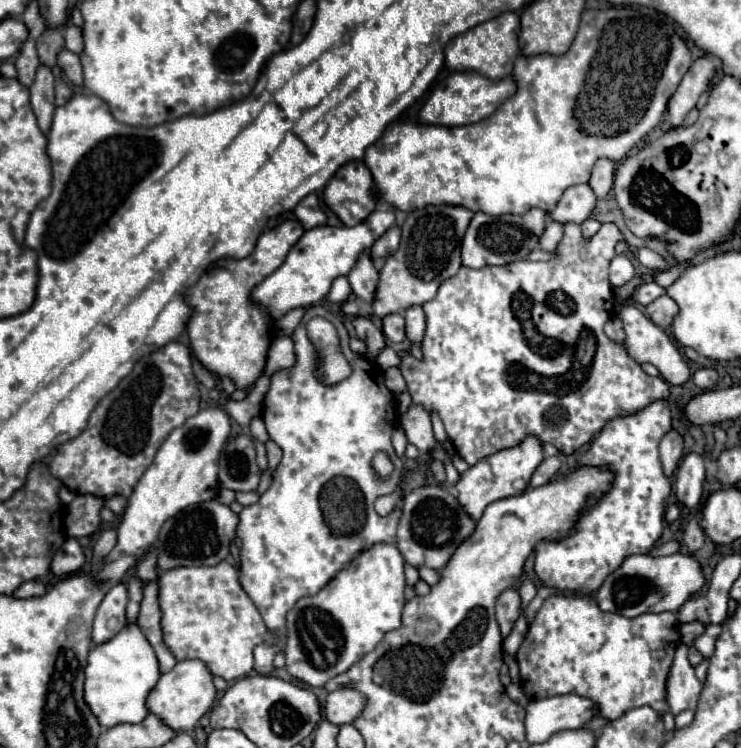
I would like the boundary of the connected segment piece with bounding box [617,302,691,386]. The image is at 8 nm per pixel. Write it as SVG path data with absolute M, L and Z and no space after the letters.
M623 304L621 310L619 310L619 320L623 322L623 328L625 328L625 334L627 334L627 340L625 340L625 350L627 354L637 360L639 364L643 362L649 362L653 366L657 366L661 378L667 382L667 384L673 384L673 386L681 386L685 384L689 378L691 378L691 370L689 370L689 364L687 360L683 358L683 354L679 352L679 348L671 342L671 338L665 334L663 328L659 328L657 324L653 324L639 308L635 308L633 304Z

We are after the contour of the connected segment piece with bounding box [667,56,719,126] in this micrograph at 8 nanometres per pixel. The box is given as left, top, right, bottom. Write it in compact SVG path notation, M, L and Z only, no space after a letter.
M703 56L693 62L687 76L683 76L679 88L669 100L667 116L673 126L679 126L685 120L685 116L695 108L699 96L707 90L709 80L715 74L717 66L719 66L719 60L711 56Z

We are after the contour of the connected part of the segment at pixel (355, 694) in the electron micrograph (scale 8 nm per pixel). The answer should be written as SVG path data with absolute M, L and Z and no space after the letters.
M345 686L345 688L339 688L327 696L323 714L325 714L325 720L329 720L337 726L351 724L363 712L365 704L367 704L365 694L361 694L355 688Z

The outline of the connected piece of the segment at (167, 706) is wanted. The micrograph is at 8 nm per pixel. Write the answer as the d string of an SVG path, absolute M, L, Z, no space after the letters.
M181 660L173 666L173 670L161 674L157 686L147 698L147 708L173 730L193 730L201 716L211 710L215 694L217 690L213 686L213 676L207 666L201 660Z

